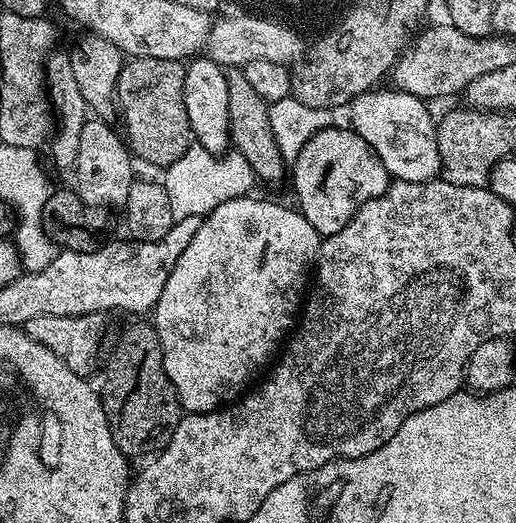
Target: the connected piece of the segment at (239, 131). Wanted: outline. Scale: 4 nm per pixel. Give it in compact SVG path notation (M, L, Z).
M231 68L227 70L227 83L229 84L229 132L231 133L231 146L239 149L239 154L248 162L250 173L263 182L279 182L288 173L288 163L283 161L281 148L277 148L277 136L273 136L273 124L269 124L269 103L263 99L249 84L249 79L243 75L242 69Z

